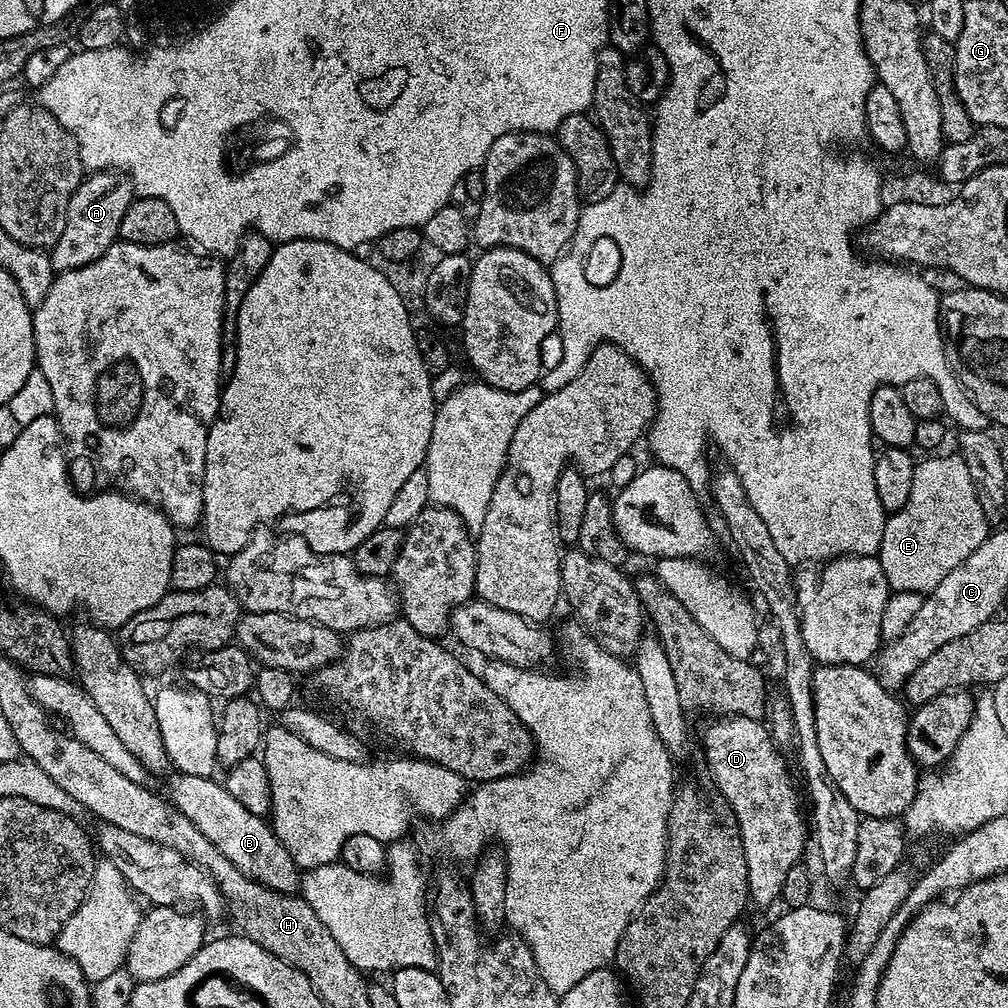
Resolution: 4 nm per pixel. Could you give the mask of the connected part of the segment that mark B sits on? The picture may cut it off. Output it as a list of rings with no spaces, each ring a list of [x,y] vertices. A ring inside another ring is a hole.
[[[185,772],[173,775],[172,805],[182,810],[193,826],[202,830],[202,834],[206,834],[206,838],[210,838],[210,842],[214,842],[214,846],[218,846],[218,850],[222,850],[242,874],[275,892],[295,893],[300,886],[301,869],[297,868],[290,850],[286,850],[276,837],[271,823],[263,816],[250,814],[250,810],[230,794],[228,787],[207,780],[206,776],[191,776]]]

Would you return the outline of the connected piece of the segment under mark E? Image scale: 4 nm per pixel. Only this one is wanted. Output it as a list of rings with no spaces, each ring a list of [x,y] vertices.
[[[932,454],[924,458],[928,460],[921,459],[917,463],[914,470],[914,486],[910,486],[910,502],[906,502],[906,506],[902,506],[902,510],[891,513],[884,521],[878,559],[882,566],[882,574],[886,574],[886,582],[892,592],[918,592],[921,594],[933,592],[938,586],[938,582],[942,582],[942,578],[946,578],[946,574],[950,574],[950,570],[954,570],[958,565],[963,564],[966,558],[970,558],[970,554],[974,554],[974,550],[978,550],[978,546],[982,546],[982,542],[988,537],[990,525],[982,514],[982,506],[978,506],[978,498],[974,494],[974,482],[970,482],[970,470],[966,470],[966,462],[959,454],[940,455],[944,454]]]

